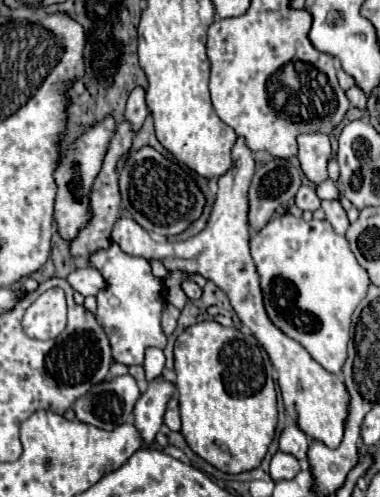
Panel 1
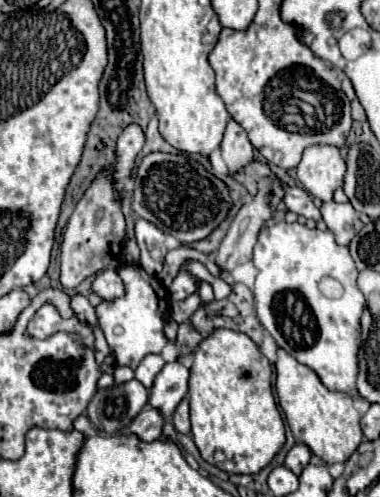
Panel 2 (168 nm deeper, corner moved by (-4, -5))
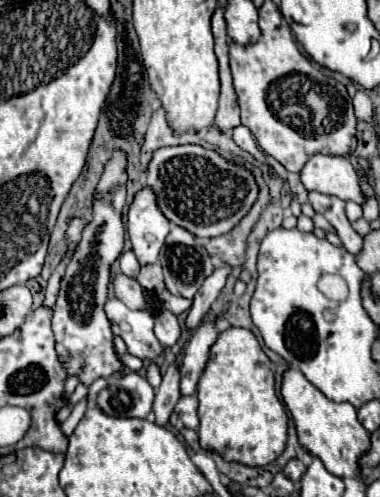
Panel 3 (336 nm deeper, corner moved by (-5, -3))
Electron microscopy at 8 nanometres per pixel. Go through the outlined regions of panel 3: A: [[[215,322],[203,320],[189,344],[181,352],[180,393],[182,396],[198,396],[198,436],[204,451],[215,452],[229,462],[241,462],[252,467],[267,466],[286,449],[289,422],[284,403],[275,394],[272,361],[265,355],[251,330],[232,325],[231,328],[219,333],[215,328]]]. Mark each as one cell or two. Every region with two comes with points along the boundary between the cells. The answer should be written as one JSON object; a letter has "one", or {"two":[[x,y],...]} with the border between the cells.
{"A":{"two":[[220,333],[210,346],[204,370],[198,379],[196,393]]}}

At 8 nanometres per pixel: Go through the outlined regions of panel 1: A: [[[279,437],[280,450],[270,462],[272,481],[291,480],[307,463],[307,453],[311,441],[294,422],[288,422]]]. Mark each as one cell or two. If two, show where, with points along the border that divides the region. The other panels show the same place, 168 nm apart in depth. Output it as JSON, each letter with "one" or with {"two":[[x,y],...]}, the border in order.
{"A":{"two":[[279,450],[291,454],[301,465]]}}

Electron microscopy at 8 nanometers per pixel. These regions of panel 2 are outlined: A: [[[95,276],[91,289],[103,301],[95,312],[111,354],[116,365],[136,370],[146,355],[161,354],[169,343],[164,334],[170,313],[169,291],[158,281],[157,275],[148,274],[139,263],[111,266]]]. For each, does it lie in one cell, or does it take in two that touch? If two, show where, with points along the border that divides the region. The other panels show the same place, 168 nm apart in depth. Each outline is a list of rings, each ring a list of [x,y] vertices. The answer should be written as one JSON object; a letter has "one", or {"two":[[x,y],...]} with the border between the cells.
{"A":{"two":[[116,267],[115,271],[123,284],[123,294],[117,298],[103,301]]}}

